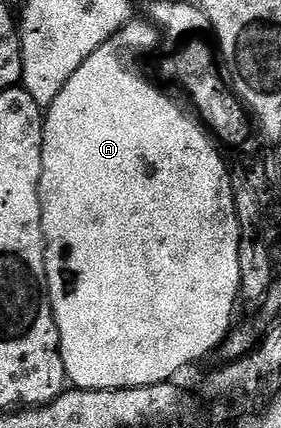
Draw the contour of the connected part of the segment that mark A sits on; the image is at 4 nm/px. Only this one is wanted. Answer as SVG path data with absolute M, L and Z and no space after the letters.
M130 22L126 30L100 45L100 49L96 49L96 53L92 53L92 57L88 57L76 73L72 73L72 81L60 89L60 97L56 97L44 115L40 205L46 242L46 287L50 291L50 304L60 333L66 377L80 391L119 391L125 387L171 382L177 371L204 358L209 351L217 352L221 348L235 322L234 306L240 303L240 225L234 204L232 171L226 168L221 155L223 152L216 146L215 140L193 118L190 120L164 92L157 91L144 76L134 72L134 51L145 45L145 35L152 31L149 22L138 22Z

